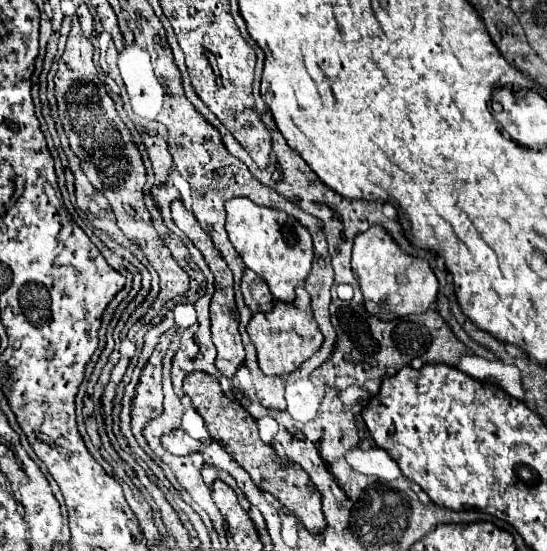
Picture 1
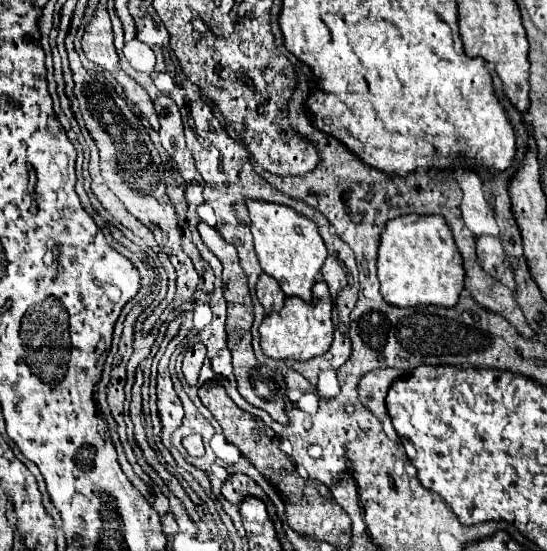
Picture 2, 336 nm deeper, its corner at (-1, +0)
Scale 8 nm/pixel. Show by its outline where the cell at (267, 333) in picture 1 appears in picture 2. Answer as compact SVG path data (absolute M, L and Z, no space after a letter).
M323 281L313 285L311 303L305 303L297 297L287 297L283 309L267 315L259 327L263 353L271 359L295 359L295 361L313 359L327 353L333 341L331 309L333 309L333 301Z

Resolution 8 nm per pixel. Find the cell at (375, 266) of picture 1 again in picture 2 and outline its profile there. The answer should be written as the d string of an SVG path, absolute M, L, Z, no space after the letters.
M403 215L391 219L379 239L377 275L381 297L397 307L421 303L451 307L463 289L463 265L451 229L441 215Z

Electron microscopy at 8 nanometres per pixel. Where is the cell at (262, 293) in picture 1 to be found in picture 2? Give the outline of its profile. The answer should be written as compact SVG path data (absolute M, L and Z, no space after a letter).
M261 275L259 281L257 281L257 287L255 287L255 293L257 293L257 299L259 303L263 305L265 313L275 313L283 307L285 303L285 293L281 291L279 283L275 283L275 279L271 275Z

